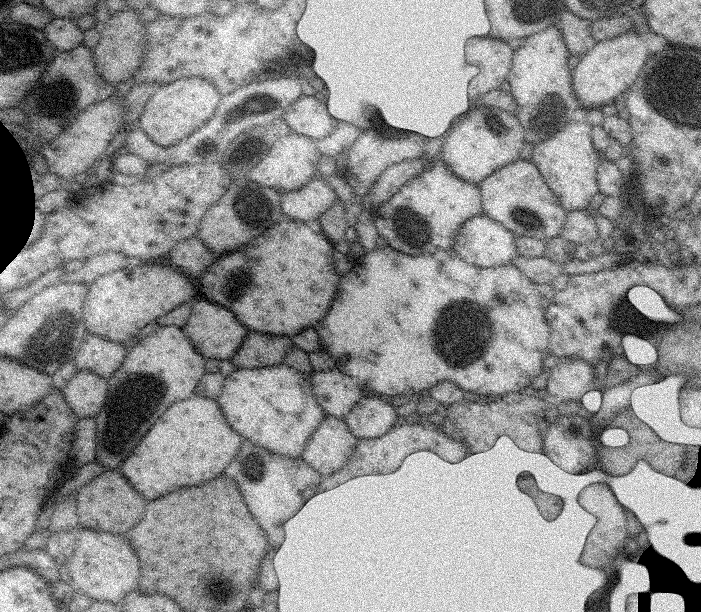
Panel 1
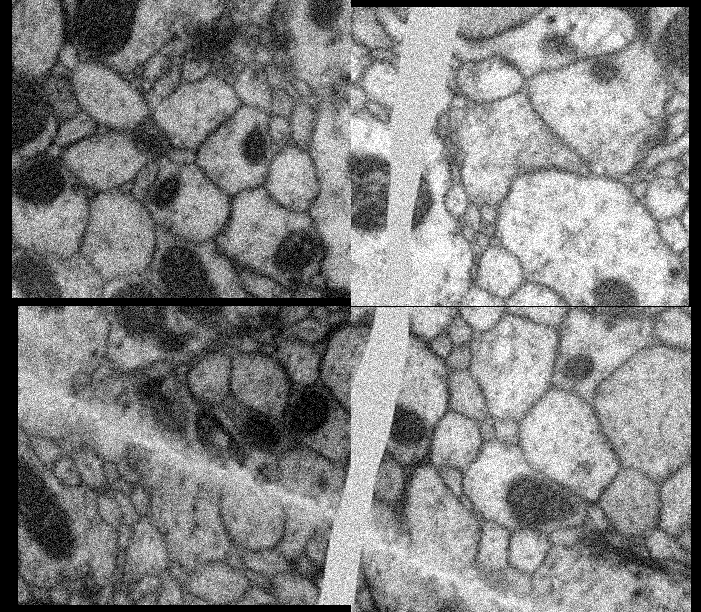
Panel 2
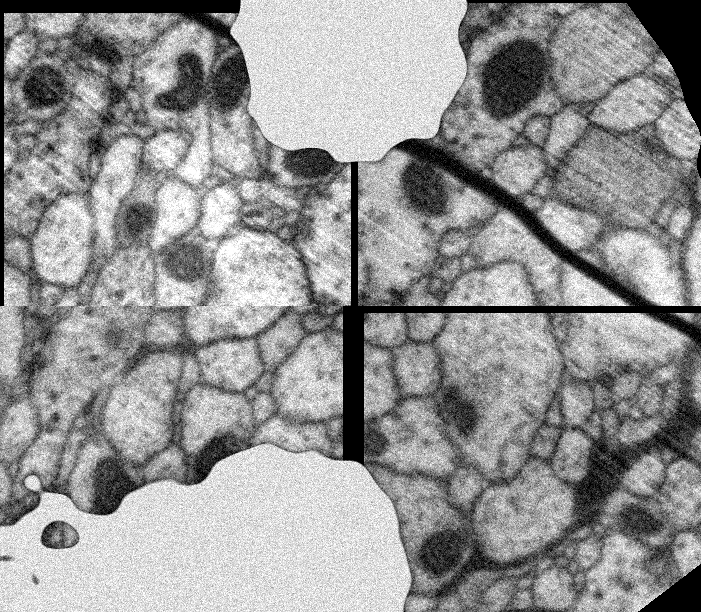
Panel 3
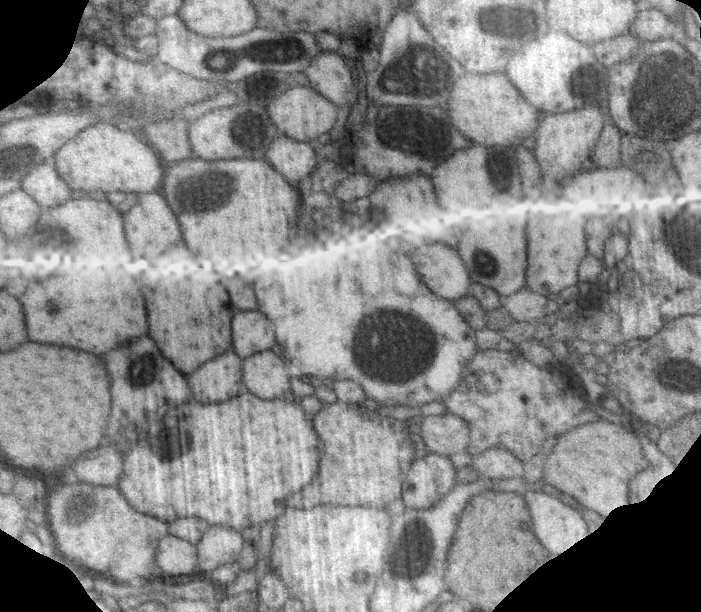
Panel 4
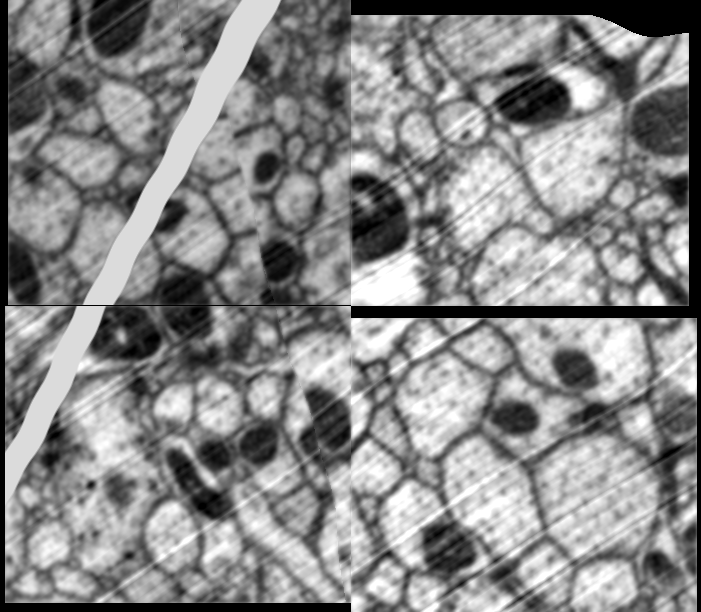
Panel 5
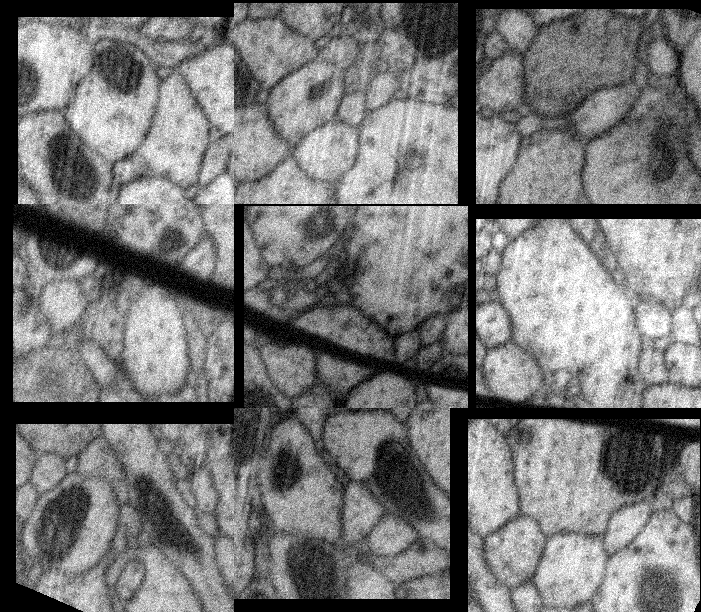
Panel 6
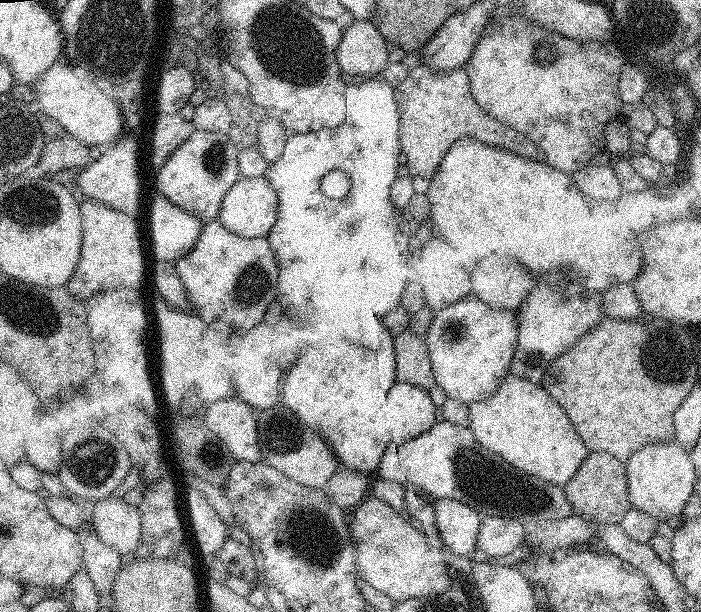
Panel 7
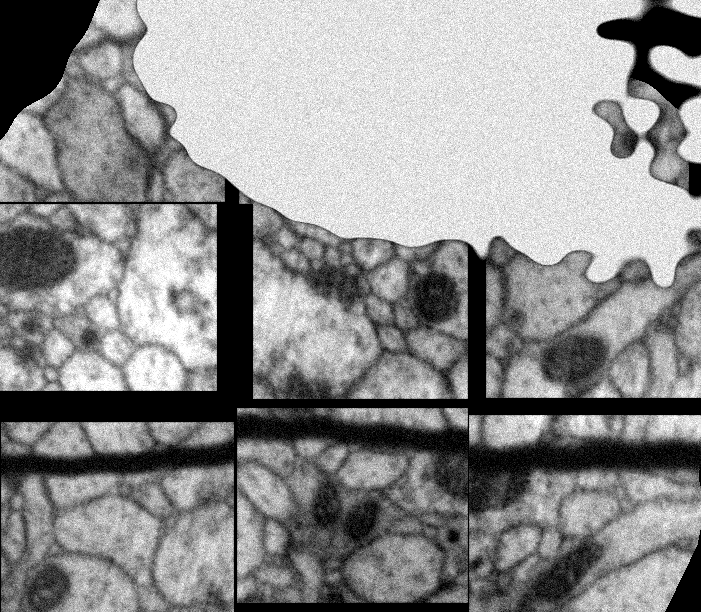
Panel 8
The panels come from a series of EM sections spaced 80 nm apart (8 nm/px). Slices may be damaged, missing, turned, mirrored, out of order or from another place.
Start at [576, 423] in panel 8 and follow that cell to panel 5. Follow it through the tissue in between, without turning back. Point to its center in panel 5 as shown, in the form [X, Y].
[385, 584]

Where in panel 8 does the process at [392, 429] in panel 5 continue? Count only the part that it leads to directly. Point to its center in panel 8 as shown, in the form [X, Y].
[441, 351]

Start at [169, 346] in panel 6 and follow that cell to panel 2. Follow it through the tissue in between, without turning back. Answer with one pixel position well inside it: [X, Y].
[254, 521]

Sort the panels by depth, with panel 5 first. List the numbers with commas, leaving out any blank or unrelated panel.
5, 4, 2, 1, 3, 7, 6, 8

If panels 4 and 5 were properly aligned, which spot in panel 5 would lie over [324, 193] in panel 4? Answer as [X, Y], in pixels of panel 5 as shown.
[277, 350]

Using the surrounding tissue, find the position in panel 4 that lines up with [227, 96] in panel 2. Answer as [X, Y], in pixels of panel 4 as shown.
[548, 281]

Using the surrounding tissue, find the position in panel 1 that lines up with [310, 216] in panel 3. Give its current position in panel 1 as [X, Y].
[373, 265]

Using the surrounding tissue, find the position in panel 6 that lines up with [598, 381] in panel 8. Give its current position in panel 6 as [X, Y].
[383, 503]

